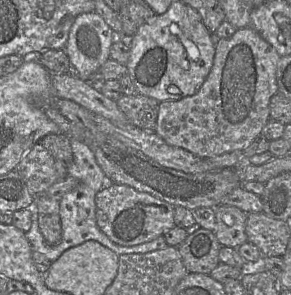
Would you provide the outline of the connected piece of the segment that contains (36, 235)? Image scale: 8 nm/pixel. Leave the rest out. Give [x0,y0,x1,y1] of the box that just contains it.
[25,139,168,262]

